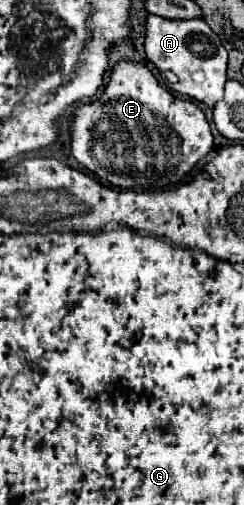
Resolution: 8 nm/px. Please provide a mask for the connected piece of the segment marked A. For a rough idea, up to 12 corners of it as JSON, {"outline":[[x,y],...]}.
{"outline":[[149,16],[145,52],[175,92],[213,108],[227,50],[203,18]]}

